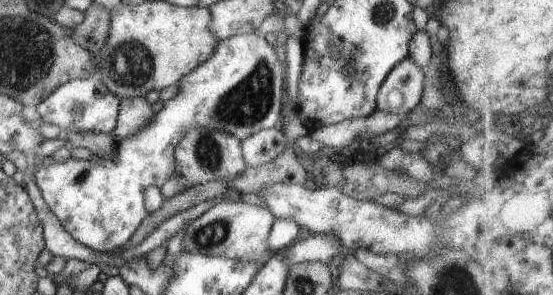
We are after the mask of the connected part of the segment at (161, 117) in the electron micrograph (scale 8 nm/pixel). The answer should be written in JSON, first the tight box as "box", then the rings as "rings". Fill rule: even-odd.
{"box":[31,32,285,253],"rings":[[[254,32],[217,41],[213,54],[177,82],[178,93],[173,99],[164,102],[162,109],[134,135],[116,140],[116,159],[94,156],[90,161],[82,161],[70,157],[67,161],[59,162],[53,160],[50,154],[34,165],[31,175],[34,176],[42,200],[60,221],[64,230],[81,245],[100,253],[108,253],[122,247],[134,234],[142,219],[147,217],[142,197],[144,189],[148,185],[160,188],[172,175],[175,171],[174,147],[194,125],[200,129],[226,131],[234,135],[238,141],[242,141],[248,135],[262,129],[274,128],[280,122],[283,112],[280,99],[284,91],[284,72],[285,69],[276,56],[275,47],[270,47],[264,38],[254,35]]]}

